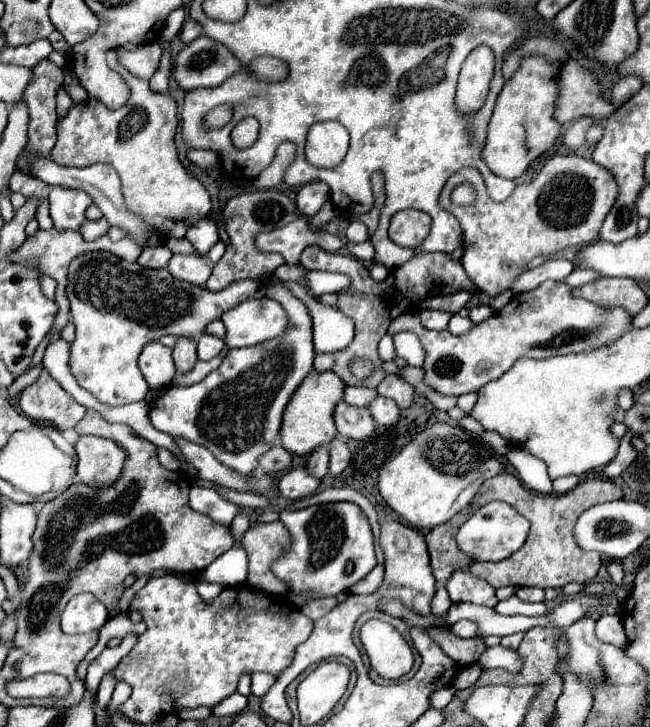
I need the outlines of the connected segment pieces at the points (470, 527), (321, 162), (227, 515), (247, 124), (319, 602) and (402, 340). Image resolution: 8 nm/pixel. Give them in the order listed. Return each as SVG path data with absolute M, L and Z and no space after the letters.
M490 501L484 507L480 507L458 531L458 547L472 555L472 561L488 561L494 559L494 555L502 555L502 559L510 557L514 551L518 551L528 535L528 521L508 503L502 501Z
M338 121L314 123L308 131L306 159L316 167L334 167L348 151L348 131Z
M194 485L190 489L190 507L198 513L212 517L216 523L230 527L232 519L242 513L242 507L224 499L216 489L204 489Z
M247 117L238 122L232 130L231 138L234 146L245 149L254 144L258 138L260 125L254 117Z
M322 597L322 599L316 599L316 601L308 603L306 607L302 607L302 613L306 613L312 621L316 621L316 619L324 617L326 613L330 613L336 605L338 605L336 597Z
M398 333L394 335L394 345L398 357L406 359L412 367L422 367L426 359L426 351L422 349L420 339L414 333Z

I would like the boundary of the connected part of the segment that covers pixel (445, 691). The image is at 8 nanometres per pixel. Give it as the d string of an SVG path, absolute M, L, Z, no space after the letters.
M446 685L446 687L438 689L438 691L432 695L432 699L430 699L430 701L432 701L432 707L434 707L434 709L444 709L444 707L452 701L454 693L456 693L454 685Z

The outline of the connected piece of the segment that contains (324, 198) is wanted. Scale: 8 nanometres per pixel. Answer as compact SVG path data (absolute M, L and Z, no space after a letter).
M322 181L302 185L296 195L296 207L306 217L316 215L328 201L330 201L330 187Z

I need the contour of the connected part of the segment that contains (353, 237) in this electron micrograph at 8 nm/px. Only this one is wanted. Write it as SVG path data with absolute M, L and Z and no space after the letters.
M354 219L354 221L350 221L346 237L348 237L350 243L362 243L362 241L368 239L368 229L366 229L366 225L362 221Z

